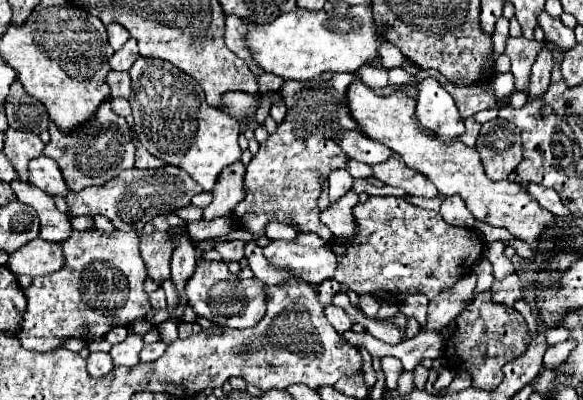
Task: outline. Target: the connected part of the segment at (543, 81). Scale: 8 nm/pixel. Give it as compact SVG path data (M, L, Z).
M546 41L546 49L540 53L536 63L532 65L532 75L528 83L528 99L540 99L550 87L550 71L554 67L552 63L552 43Z

